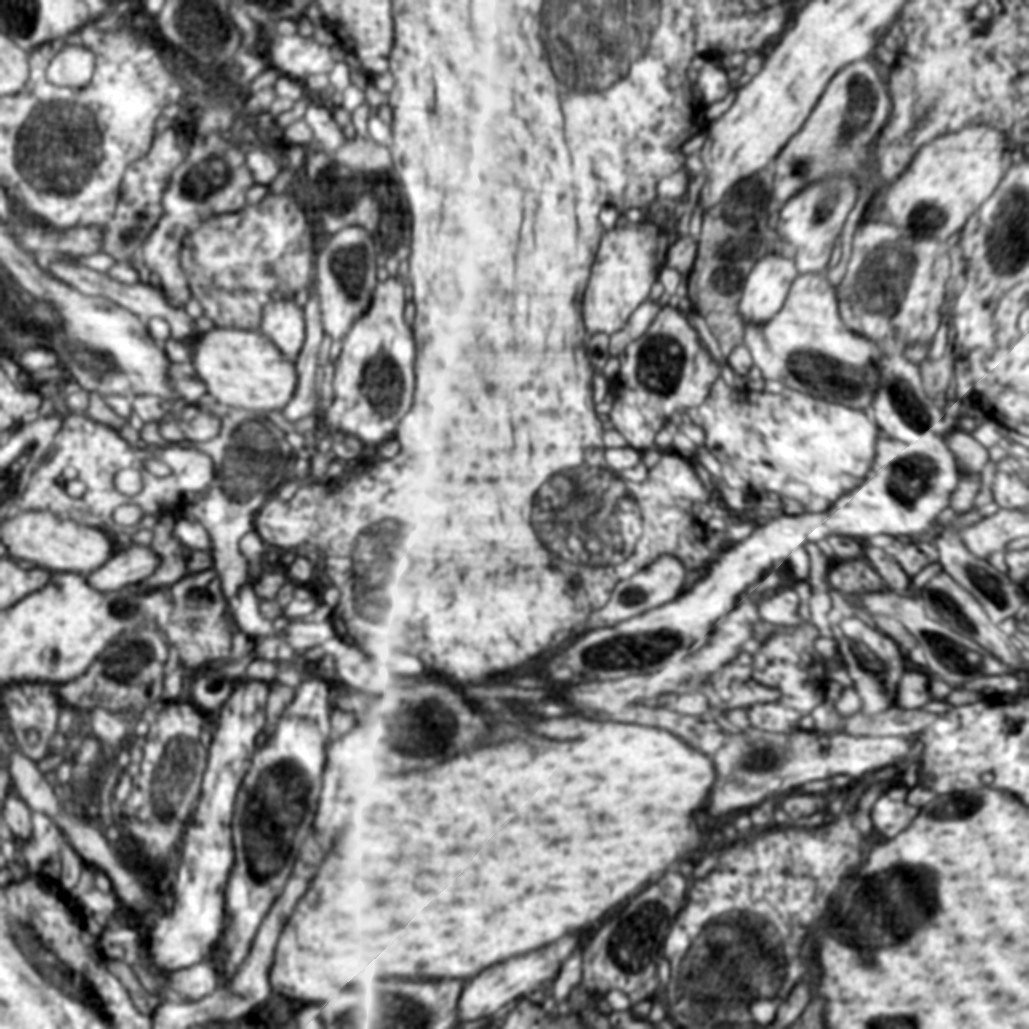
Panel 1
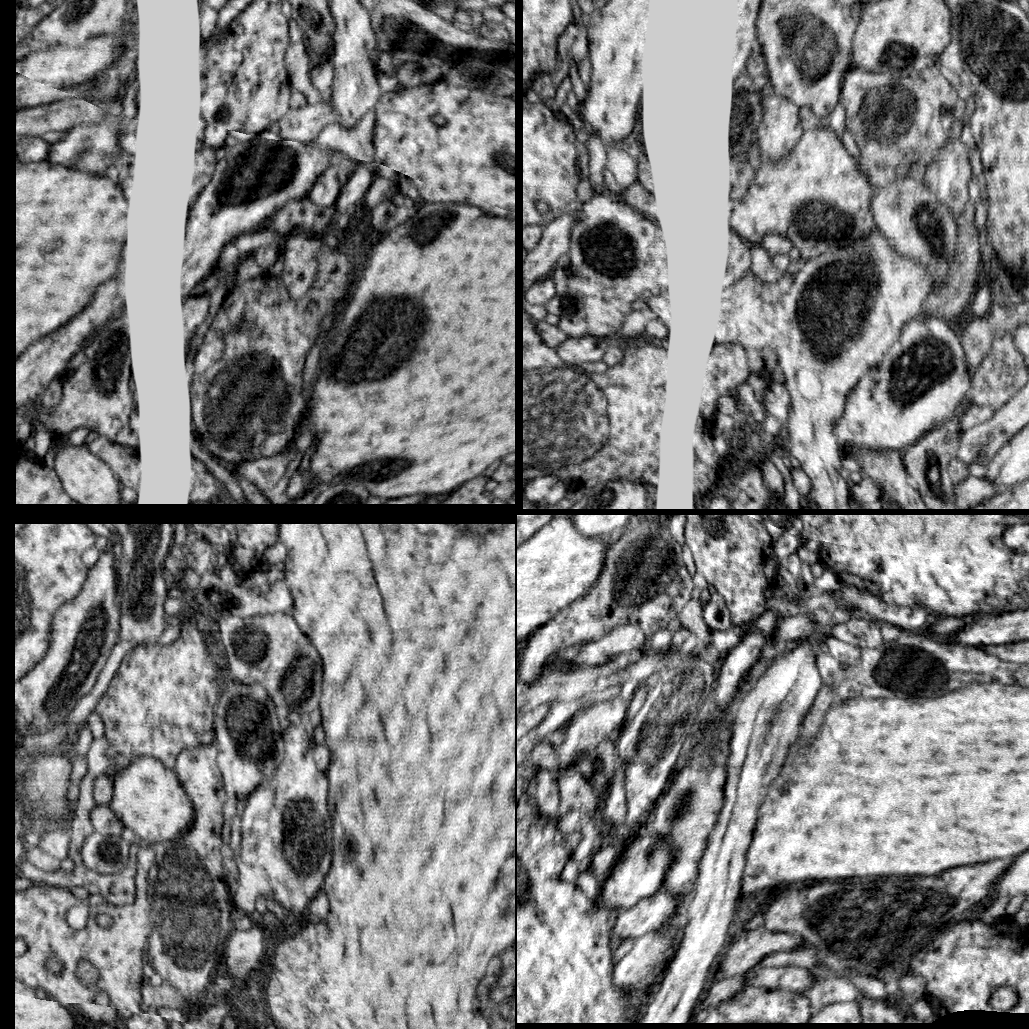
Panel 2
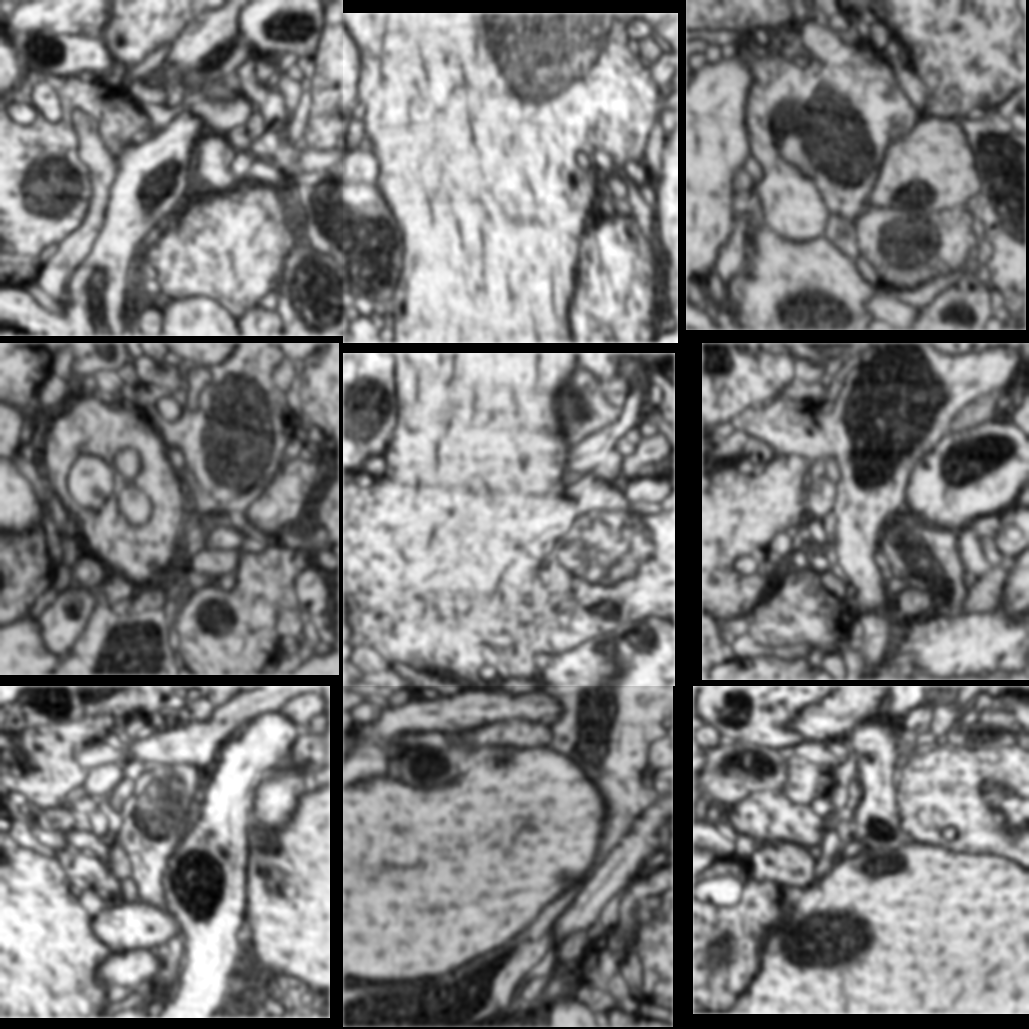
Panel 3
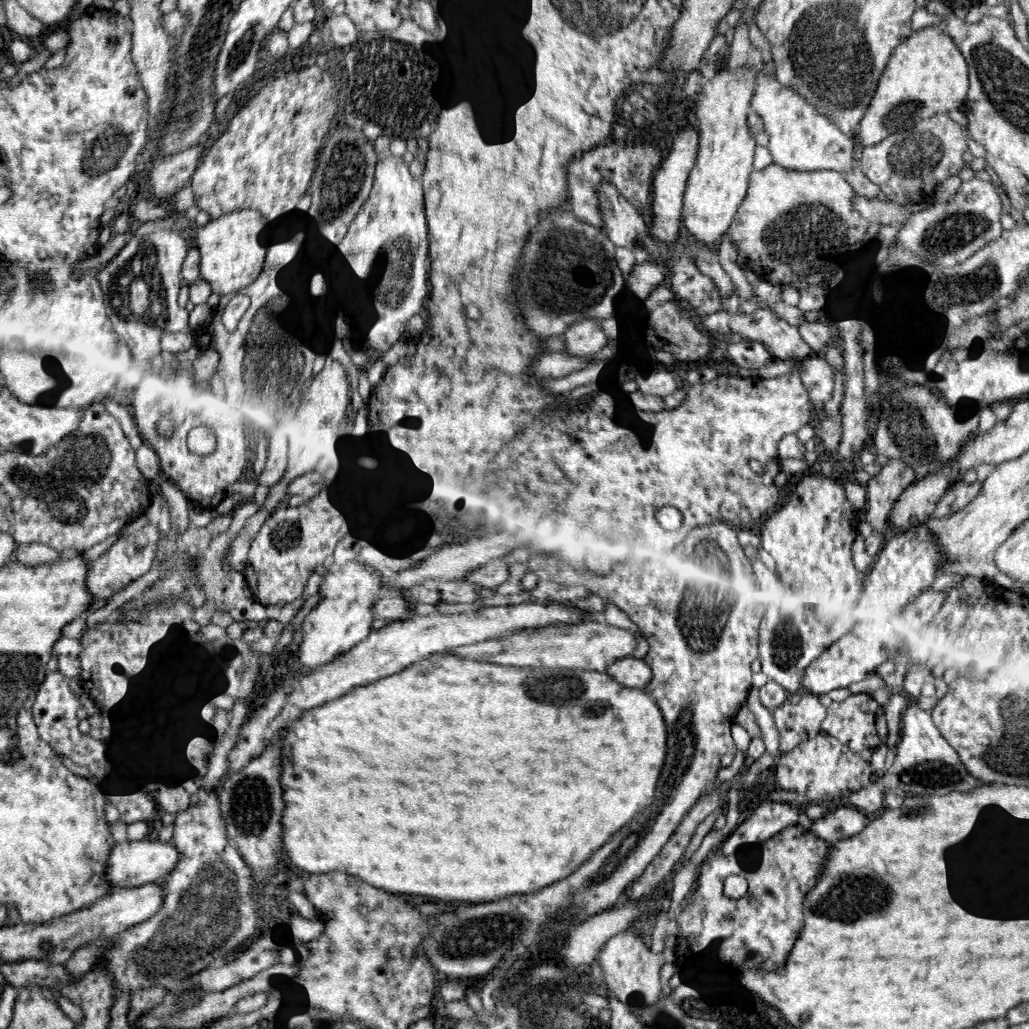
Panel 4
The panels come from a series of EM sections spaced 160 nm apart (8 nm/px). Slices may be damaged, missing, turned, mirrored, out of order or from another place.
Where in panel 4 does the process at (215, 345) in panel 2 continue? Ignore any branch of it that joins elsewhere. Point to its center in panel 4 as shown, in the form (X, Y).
(759, 931)

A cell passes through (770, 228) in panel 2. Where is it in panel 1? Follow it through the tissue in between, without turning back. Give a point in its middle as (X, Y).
(804, 346)

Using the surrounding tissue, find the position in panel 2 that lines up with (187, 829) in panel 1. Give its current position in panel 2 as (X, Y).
(690, 733)

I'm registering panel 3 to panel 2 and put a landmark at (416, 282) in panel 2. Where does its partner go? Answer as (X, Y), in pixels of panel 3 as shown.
(889, 893)

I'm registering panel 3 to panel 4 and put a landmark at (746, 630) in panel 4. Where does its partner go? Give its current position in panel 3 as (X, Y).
(659, 696)

